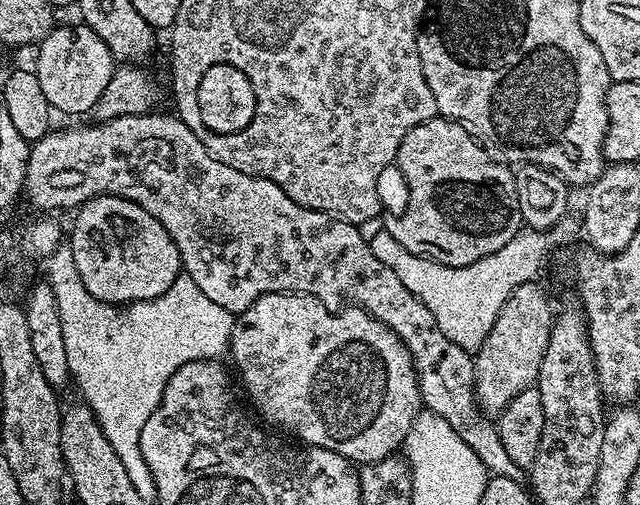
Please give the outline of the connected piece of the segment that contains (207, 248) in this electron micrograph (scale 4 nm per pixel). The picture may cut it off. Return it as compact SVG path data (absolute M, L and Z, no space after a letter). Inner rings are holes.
M156 114L118 117L108 123L92 121L89 122L89 127L72 127L69 131L59 131L59 129L49 131L48 134L31 144L28 153L23 198L28 199L29 205L37 207L40 211L56 211L59 207L79 209L86 200L99 195L117 195L123 199L134 201L139 207L146 209L146 213L150 213L150 217L154 217L159 221L166 229L166 233L170 233L170 237L178 245L183 274L190 276L194 281L194 285L198 285L198 289L202 289L202 293L206 293L206 297L210 297L210 301L215 301L217 305L222 305L222 309L233 313L250 309L250 305L254 305L254 301L258 301L258 297L263 295L282 295L285 293L312 295L332 311L339 311L345 305L354 301L355 306L367 311L369 315L386 324L406 345L406 349L412 355L412 363L416 366L416 378L420 381L421 404L427 410L438 413L438 417L446 417L446 421L450 421L454 433L458 433L458 437L462 437L462 441L466 441L466 445L470 445L470 449L474 449L474 453L478 453L482 465L489 473L519 480L522 469L518 465L514 465L514 461L510 461L510 456L506 454L506 449L502 445L499 426L493 420L492 423L488 420L491 418L485 414L480 404L476 402L476 365L473 356L466 349L454 345L454 341L450 341L450 337L446 337L446 333L442 333L442 329L438 329L438 321L434 321L430 309L426 309L426 305L422 305L422 301L418 301L418 297L414 297L414 293L410 293L410 289L406 289L406 285L402 285L401 279L394 274L394 269L386 269L386 265L382 265L382 261L378 261L378 257L374 257L366 235L360 232L363 230L357 224L347 223L345 219L329 215L326 211L315 211L309 207L298 205L298 201L286 197L286 193L282 193L282 189L278 189L278 185L274 181L259 179L253 175L242 173L238 169L230 169L230 165L215 159L206 149L206 145L202 145L202 141L198 141L196 134L175 114Z

